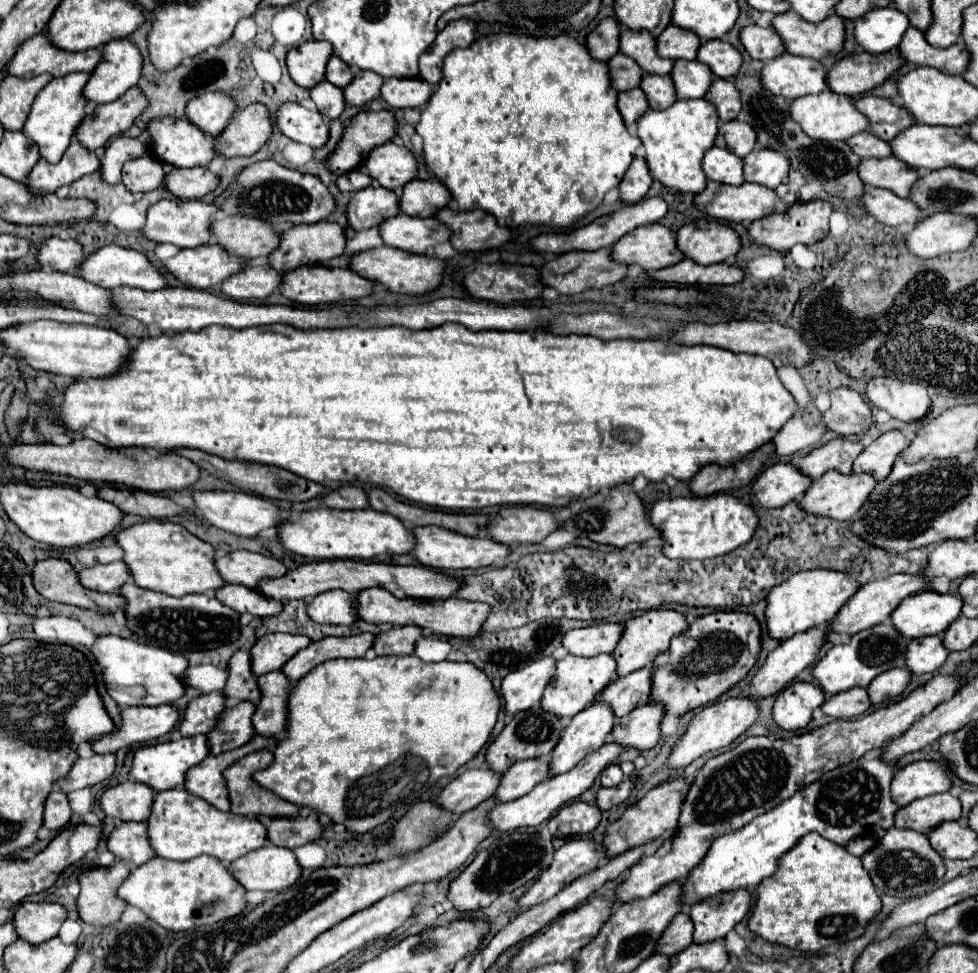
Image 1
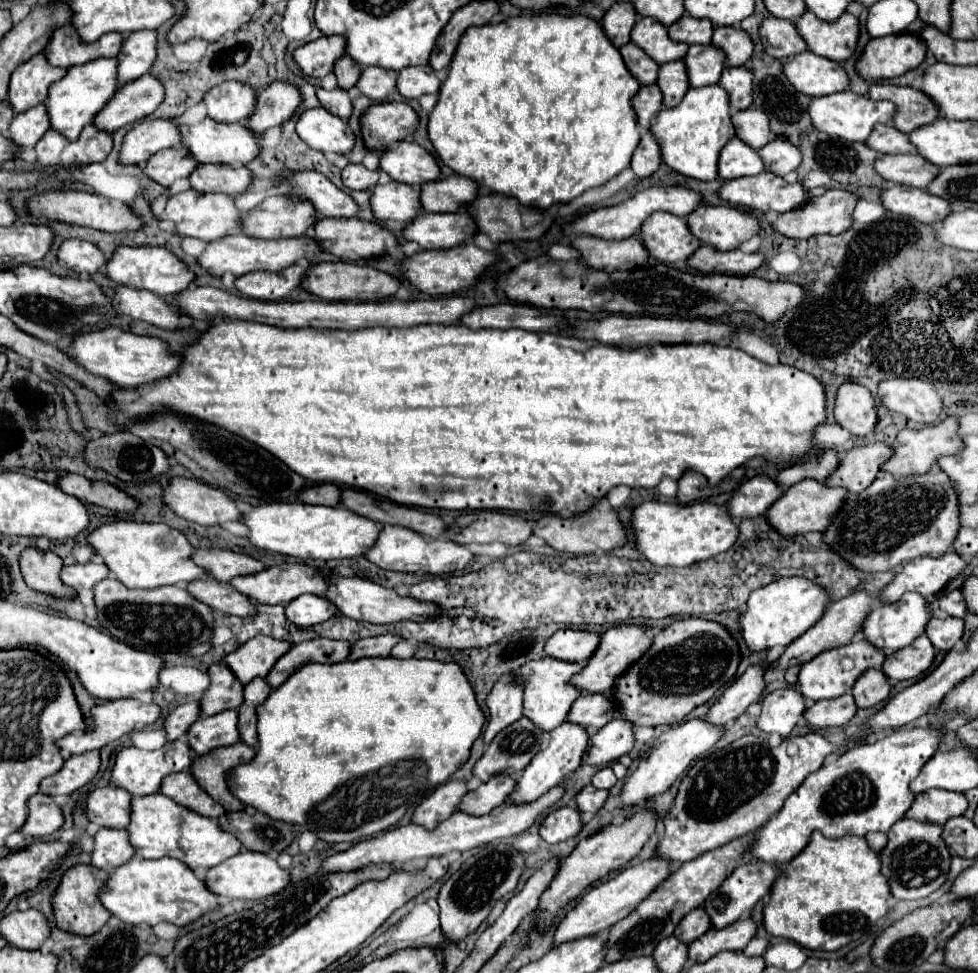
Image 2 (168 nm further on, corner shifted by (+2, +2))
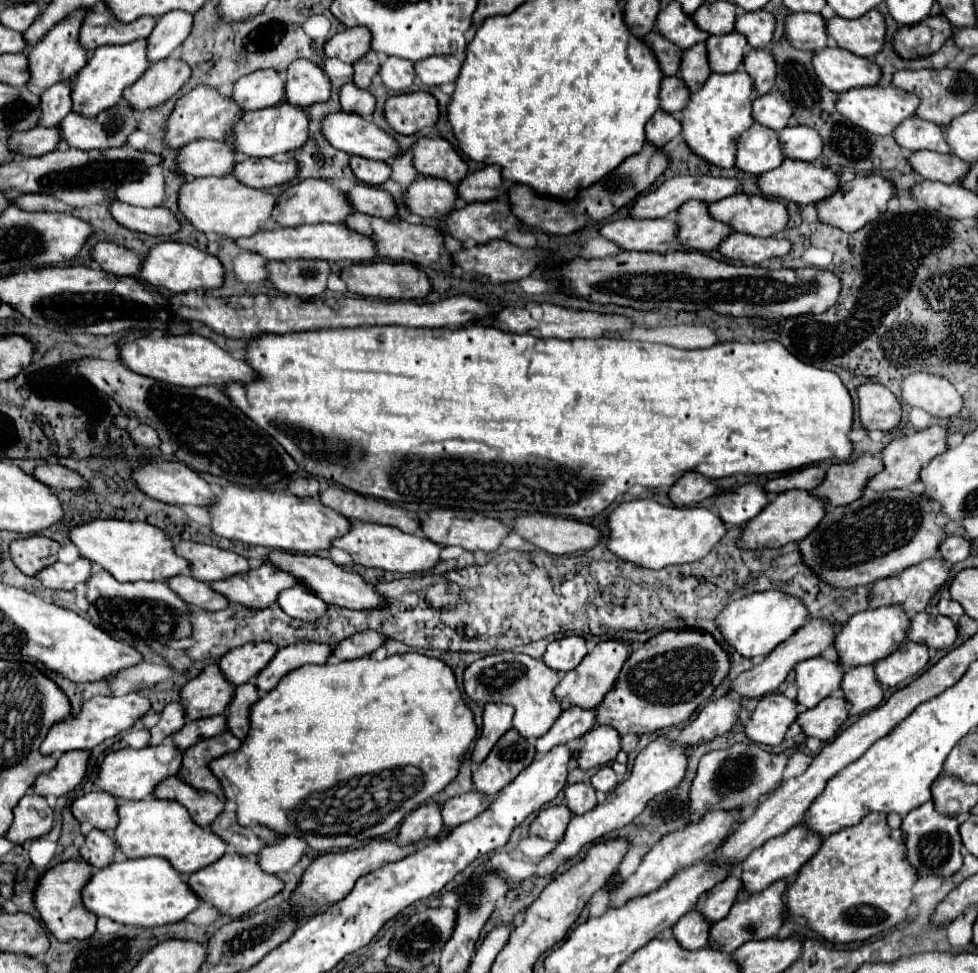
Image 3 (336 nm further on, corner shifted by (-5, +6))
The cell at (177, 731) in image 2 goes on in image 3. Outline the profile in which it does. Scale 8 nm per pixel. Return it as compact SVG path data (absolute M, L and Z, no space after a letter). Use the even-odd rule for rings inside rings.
M180 702L168 704L162 710L162 714L160 714L160 722L154 728L150 728L150 742L148 742L148 746L160 744L170 734L174 734L176 730L180 730L182 724L184 724L184 706Z

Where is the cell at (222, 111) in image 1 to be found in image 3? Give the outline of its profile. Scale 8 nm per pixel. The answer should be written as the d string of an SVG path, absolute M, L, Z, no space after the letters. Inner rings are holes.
M272 68L256 70L234 84L232 98L246 112L276 106L284 100L284 80Z

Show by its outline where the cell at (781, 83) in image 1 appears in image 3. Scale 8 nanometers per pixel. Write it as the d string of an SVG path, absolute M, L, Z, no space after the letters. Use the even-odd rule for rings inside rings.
M824 48L814 54L814 70L828 90L838 94L850 88L876 86L882 70L870 58L856 56L844 48Z

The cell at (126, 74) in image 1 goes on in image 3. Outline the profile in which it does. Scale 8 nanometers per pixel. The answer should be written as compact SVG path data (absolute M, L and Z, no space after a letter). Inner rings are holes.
M182 10L164 14L152 34L148 36L148 58L150 62L158 62L168 58L176 48L182 46L182 42L192 32L194 16L186 14Z

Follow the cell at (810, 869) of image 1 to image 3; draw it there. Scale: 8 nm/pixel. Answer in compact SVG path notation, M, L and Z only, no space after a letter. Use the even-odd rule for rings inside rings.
M872 812L858 826L842 828L824 838L822 848L798 872L786 890L790 914L804 916L808 928L818 936L836 942L864 942L906 920L912 904L912 886L918 872L906 862L902 830L892 830L886 814Z

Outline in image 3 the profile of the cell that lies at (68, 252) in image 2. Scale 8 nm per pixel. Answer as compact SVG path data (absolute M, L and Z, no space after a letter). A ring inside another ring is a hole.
M98 242L92 250L92 258L102 266L104 272L116 276L138 278L142 270L142 258L136 252L112 242Z

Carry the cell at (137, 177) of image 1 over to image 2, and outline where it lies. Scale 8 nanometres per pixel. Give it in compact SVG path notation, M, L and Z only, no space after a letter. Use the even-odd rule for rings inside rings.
M167 148L159 154L153 154L145 166L143 174L165 186L171 188L172 192L179 193L189 189L189 174L195 170L197 162L189 156L185 148Z

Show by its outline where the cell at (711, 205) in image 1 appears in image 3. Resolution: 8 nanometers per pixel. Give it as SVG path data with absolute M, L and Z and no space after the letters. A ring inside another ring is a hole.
M786 158L782 162L782 166L762 174L758 178L758 186L762 188L762 192L766 196L772 196L772 198L780 198L780 200L790 200L790 202L796 202L800 206L806 206L806 204L812 204L812 202L820 202L822 198L834 194L836 190L840 190L840 178L836 172L832 172L828 166L816 166L812 162L802 162L802 160L790 160Z

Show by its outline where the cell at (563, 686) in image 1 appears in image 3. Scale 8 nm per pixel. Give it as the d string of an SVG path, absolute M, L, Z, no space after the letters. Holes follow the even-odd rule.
M500 652L484 656L472 662L464 670L464 694L478 704L510 704L514 706L512 728L518 730L524 738L540 738L550 730L550 724L556 722L562 712L560 704L554 698L554 688L558 684L558 672L550 670L542 660L536 660L518 652Z

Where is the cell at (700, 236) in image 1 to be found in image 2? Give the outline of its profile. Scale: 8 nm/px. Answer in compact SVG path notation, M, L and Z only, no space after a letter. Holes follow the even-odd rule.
M699 206L687 216L691 234L715 250L735 250L759 232L759 222L733 206Z

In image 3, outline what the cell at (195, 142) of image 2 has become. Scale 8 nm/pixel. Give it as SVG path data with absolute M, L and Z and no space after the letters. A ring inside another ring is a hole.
M284 102L280 106L246 112L244 118L234 126L234 140L230 140L230 144L236 146L238 154L254 158L270 158L270 156L274 158L278 154L302 148L306 140L308 140L308 112L304 108Z

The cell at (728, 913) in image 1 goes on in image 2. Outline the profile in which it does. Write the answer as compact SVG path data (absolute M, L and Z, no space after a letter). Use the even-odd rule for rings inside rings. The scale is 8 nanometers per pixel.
M747 862L739 868L735 868L733 874L717 890L713 890L703 904L705 912L711 918L711 928L723 928L739 918L747 918L751 914L753 906L769 892L775 878L777 878L777 868L767 862Z

